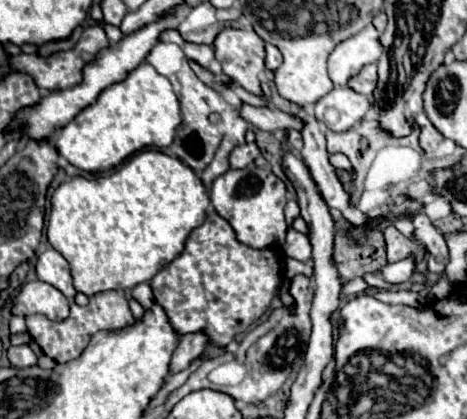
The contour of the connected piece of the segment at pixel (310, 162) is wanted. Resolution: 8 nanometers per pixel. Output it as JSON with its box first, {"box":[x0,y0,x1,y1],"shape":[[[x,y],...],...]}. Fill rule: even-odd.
{"box":[299,108,373,226],"shape":[[[299,108],[299,118],[303,118],[307,122],[305,130],[303,130],[303,162],[307,164],[311,178],[317,186],[317,190],[321,192],[323,200],[327,202],[329,208],[335,208],[343,214],[345,220],[349,220],[355,226],[369,226],[373,224],[373,220],[363,214],[361,210],[357,210],[351,202],[349,202],[349,192],[343,188],[343,184],[339,182],[337,174],[335,174],[335,166],[329,162],[329,154],[325,150],[325,136],[321,132],[321,124],[309,116],[303,108]]]}

